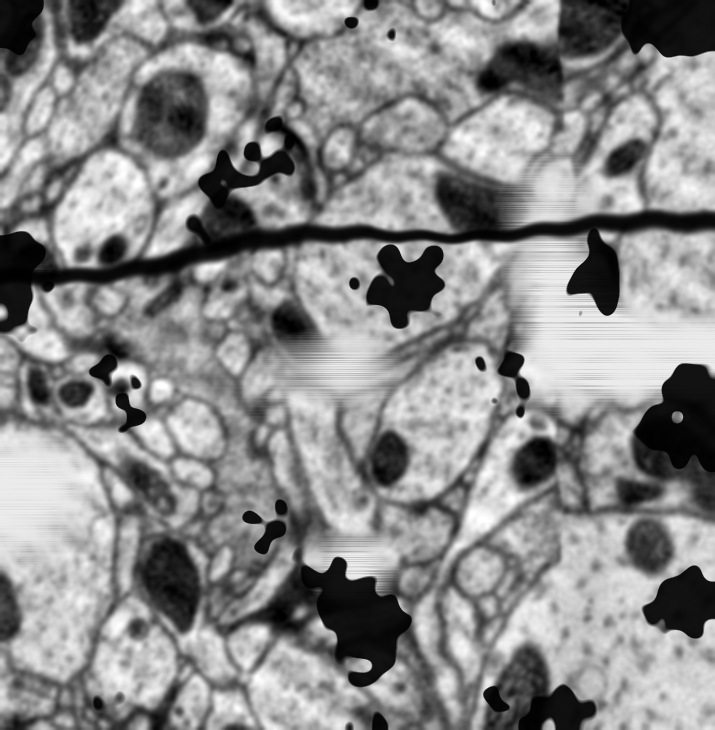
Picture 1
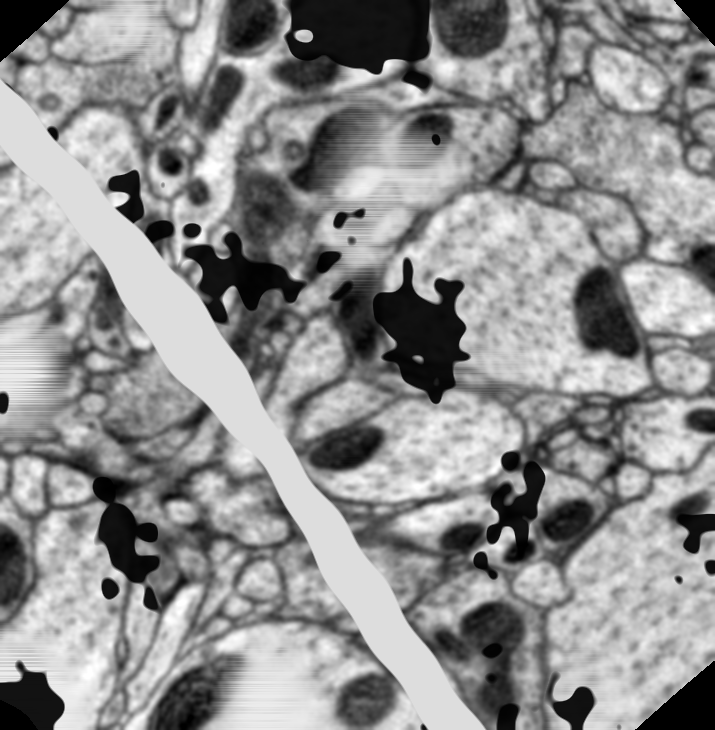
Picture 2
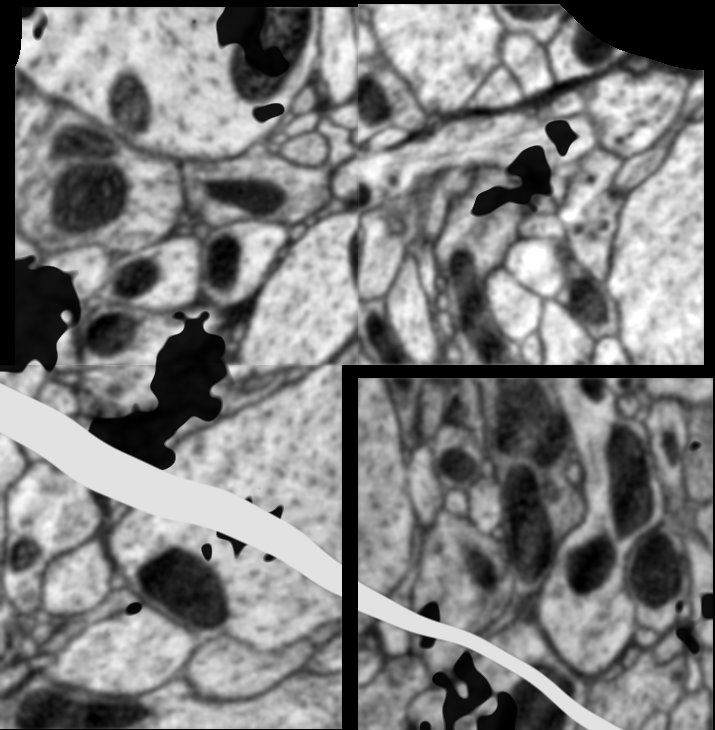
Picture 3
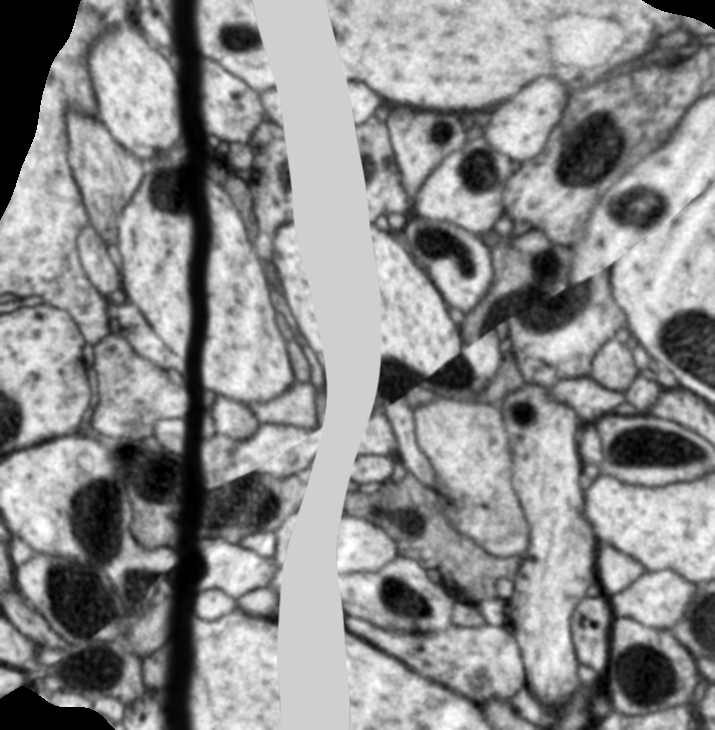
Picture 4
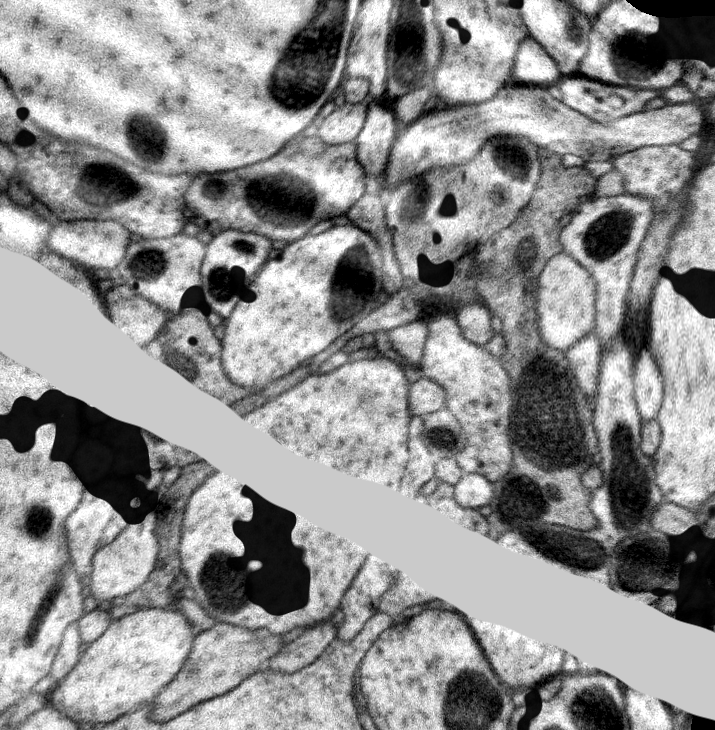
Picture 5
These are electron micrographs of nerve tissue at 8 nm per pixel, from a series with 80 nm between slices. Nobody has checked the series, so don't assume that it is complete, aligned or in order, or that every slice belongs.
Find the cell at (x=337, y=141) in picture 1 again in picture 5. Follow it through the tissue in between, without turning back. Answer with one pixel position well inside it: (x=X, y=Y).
(x=313, y=641)

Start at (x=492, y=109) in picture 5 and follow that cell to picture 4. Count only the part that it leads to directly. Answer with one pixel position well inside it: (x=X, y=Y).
(x=552, y=582)

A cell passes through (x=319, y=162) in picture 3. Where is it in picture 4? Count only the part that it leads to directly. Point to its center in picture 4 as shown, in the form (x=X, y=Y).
(x=615, y=368)

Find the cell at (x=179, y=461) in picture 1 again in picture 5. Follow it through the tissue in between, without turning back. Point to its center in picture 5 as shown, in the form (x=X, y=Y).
(x=605, y=230)

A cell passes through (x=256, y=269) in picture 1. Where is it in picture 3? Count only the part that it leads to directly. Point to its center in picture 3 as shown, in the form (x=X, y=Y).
(x=427, y=494)

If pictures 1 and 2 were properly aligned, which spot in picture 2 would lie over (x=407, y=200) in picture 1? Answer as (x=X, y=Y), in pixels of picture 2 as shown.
(x=554, y=256)

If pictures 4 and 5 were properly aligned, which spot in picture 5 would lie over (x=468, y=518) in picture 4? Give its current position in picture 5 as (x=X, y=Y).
(x=500, y=202)

